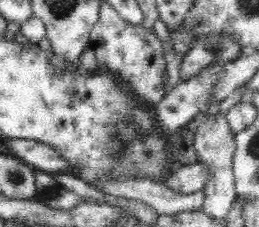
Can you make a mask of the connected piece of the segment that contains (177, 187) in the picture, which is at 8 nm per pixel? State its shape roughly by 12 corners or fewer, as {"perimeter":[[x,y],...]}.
{"perimeter":[[197,161],[173,171],[171,192],[192,195],[204,189],[210,171]]}

